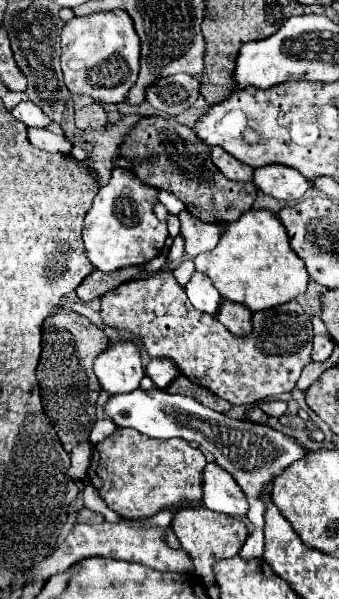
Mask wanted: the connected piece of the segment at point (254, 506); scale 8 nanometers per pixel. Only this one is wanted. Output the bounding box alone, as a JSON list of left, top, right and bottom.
[105,389,307,561]

